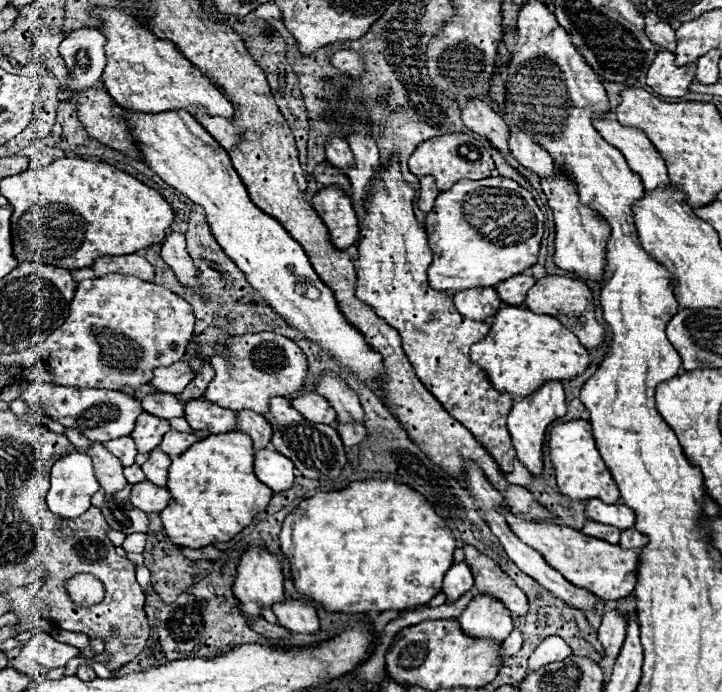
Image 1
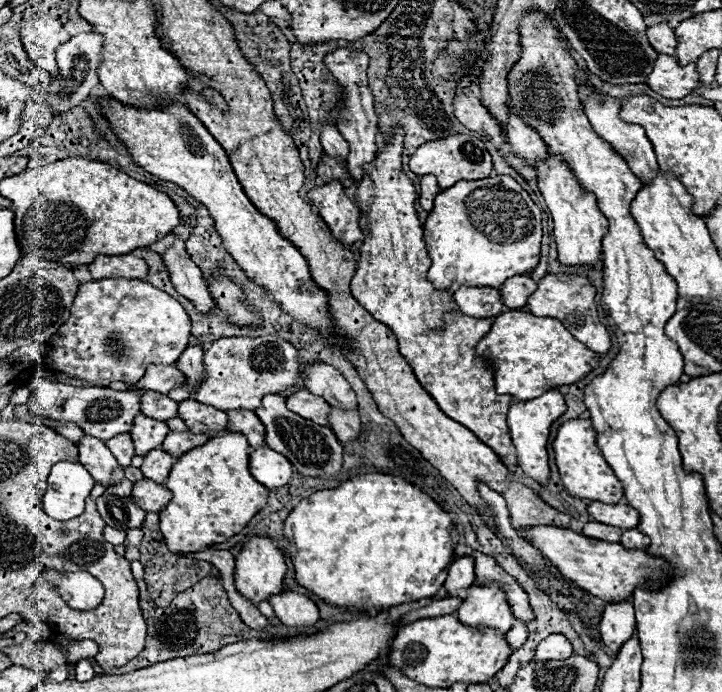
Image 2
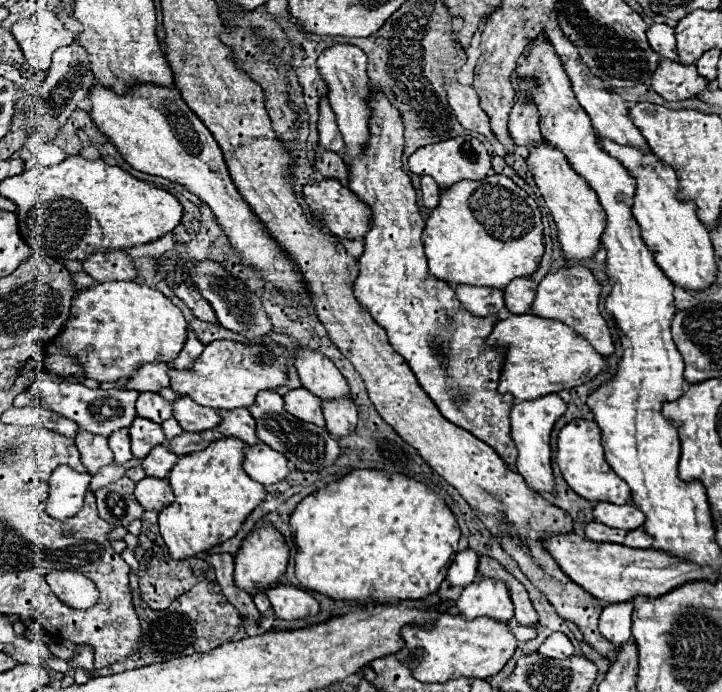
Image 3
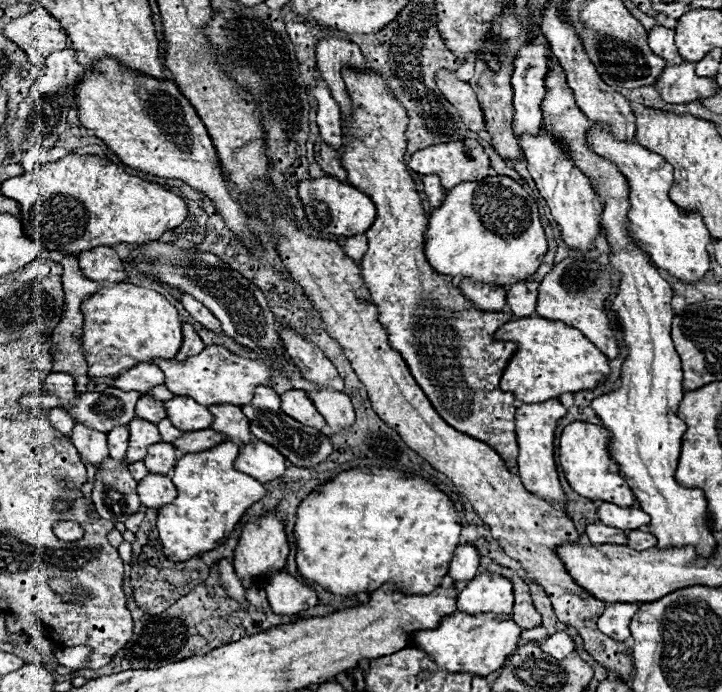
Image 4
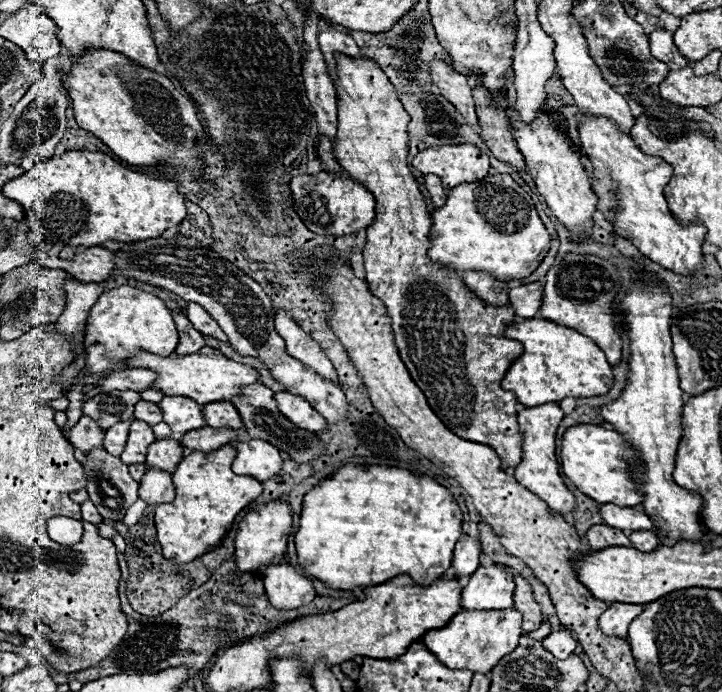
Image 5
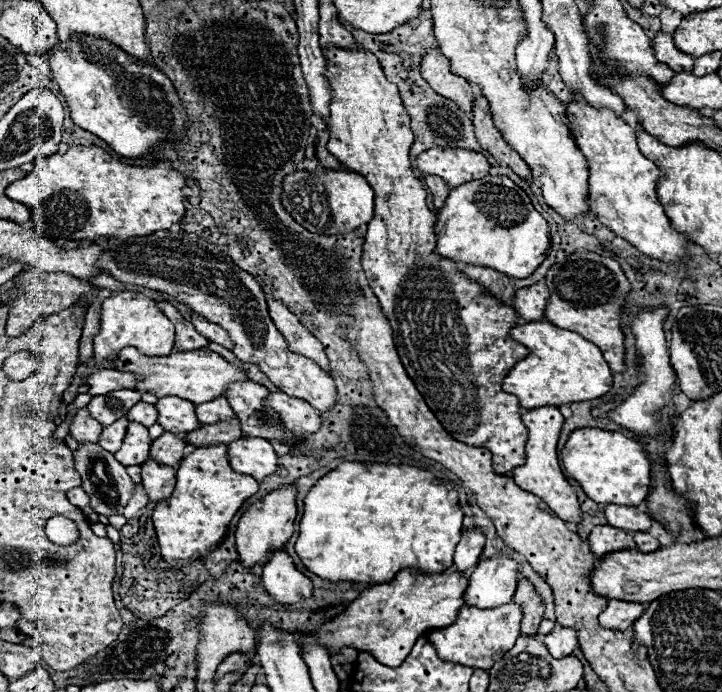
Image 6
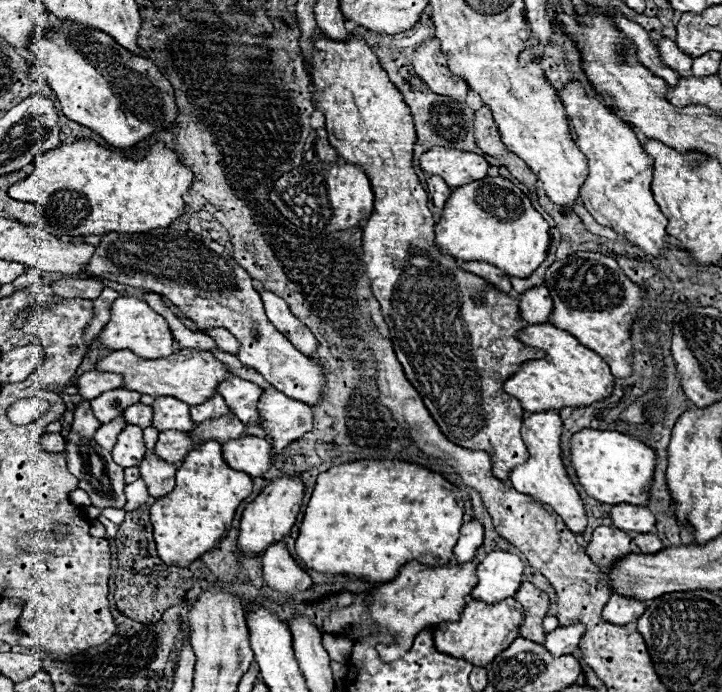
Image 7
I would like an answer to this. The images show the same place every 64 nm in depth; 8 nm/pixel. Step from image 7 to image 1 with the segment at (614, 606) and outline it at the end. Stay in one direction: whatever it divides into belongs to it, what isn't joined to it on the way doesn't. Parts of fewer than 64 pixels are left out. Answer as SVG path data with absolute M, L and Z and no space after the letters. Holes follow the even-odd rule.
M616 610L606 612L602 616L602 624L598 628L598 640L602 642L608 658L612 658L612 660L618 658L624 638L626 638L626 620L622 616L618 616Z

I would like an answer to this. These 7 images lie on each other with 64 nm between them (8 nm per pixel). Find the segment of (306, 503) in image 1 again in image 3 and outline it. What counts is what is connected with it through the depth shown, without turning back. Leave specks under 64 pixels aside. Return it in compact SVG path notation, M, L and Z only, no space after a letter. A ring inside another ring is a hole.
M354 470L342 480L328 484L324 490L316 490L306 496L292 512L290 524L294 526L294 540L298 546L294 556L296 578L302 586L334 600L356 600L362 604L418 600L434 594L444 578L450 586L468 586L476 580L478 554L472 550L456 552L460 528L444 500L430 492L424 484L400 474Z

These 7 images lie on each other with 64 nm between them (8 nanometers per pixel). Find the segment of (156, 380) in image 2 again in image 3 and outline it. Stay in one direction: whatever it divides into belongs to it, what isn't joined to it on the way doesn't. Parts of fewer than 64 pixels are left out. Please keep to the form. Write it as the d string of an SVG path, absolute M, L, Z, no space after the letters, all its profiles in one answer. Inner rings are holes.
M164 362L148 364L148 366L142 366L136 376L128 378L124 386L128 390L138 390L138 392L160 392L162 388L170 386L168 372L170 372L170 366Z

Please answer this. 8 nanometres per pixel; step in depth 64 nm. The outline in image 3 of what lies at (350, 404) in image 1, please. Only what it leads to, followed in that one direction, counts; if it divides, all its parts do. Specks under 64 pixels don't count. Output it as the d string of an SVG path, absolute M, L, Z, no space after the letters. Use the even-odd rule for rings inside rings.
M308 348L296 350L296 368L302 380L302 386L310 390L314 396L322 400L332 400L332 398L348 398L348 382L340 374L340 370L322 354L312 352Z

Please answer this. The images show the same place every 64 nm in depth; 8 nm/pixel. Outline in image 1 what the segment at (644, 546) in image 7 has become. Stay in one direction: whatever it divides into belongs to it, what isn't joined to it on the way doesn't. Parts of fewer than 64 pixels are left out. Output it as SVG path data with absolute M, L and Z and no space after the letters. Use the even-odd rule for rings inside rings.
M628 528L628 530L622 530L622 538L620 538L620 548L624 550L640 550L648 544L648 538L640 532L636 532L634 528Z

